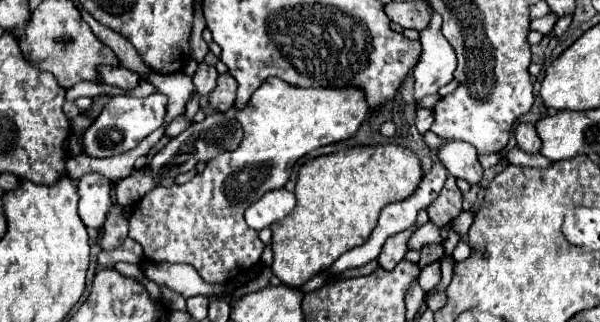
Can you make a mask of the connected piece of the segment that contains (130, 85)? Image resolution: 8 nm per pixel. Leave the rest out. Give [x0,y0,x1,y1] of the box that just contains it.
[100,65,140,89]

